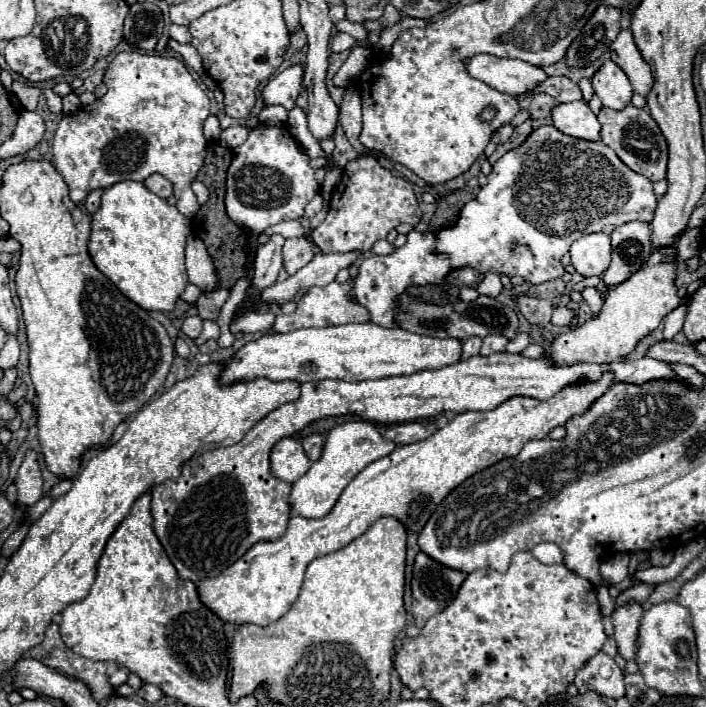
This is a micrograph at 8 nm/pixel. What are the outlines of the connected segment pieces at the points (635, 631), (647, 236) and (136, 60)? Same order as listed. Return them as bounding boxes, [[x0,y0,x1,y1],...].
[[613,603,643,659],[603,221,651,287],[53,51,209,217]]

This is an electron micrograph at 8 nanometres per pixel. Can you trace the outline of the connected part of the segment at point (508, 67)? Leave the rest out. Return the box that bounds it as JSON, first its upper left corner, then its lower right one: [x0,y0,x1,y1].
[465,55,549,97]

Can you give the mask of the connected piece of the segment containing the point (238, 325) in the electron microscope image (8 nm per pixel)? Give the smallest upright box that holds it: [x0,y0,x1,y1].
[231,311,275,333]

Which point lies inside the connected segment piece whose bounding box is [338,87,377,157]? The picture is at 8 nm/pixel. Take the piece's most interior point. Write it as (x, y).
(350, 111)

